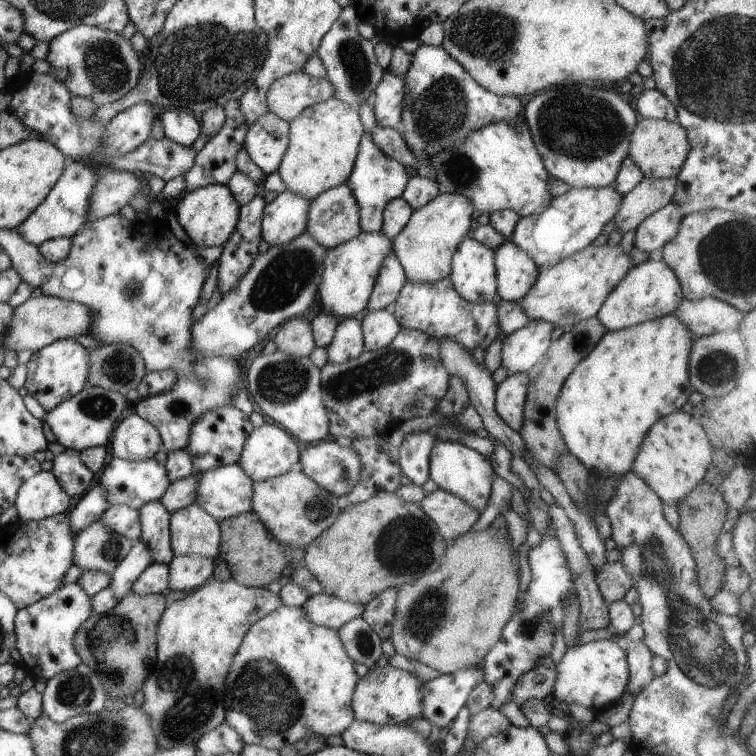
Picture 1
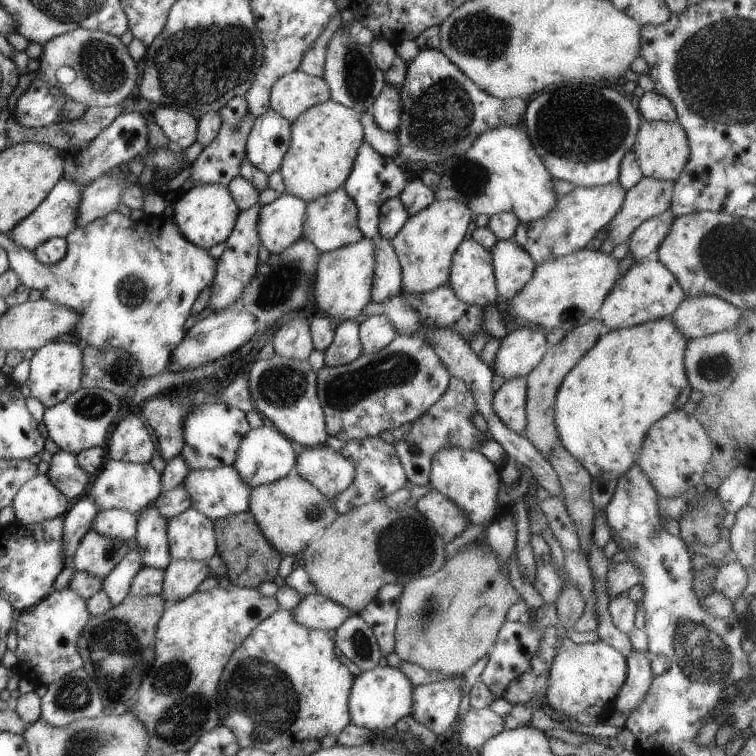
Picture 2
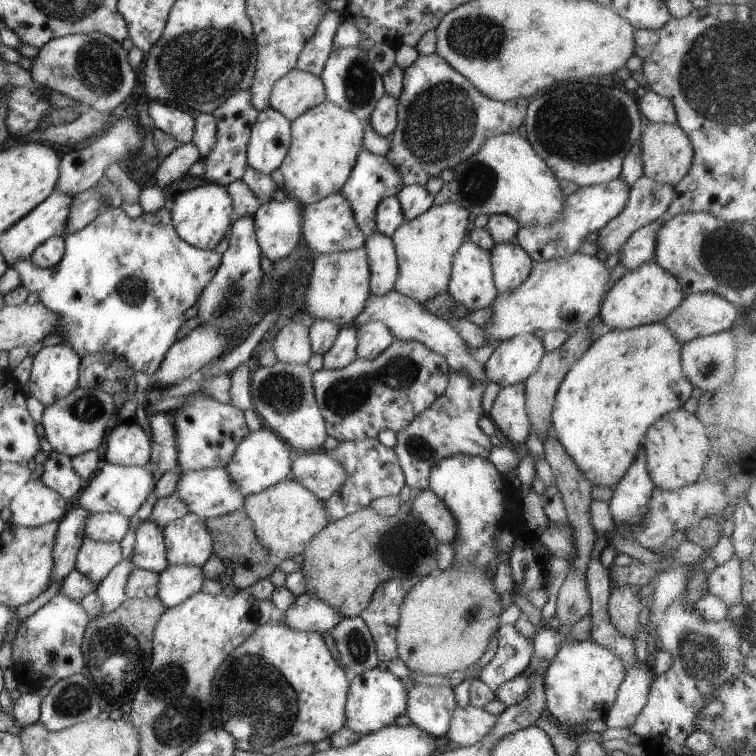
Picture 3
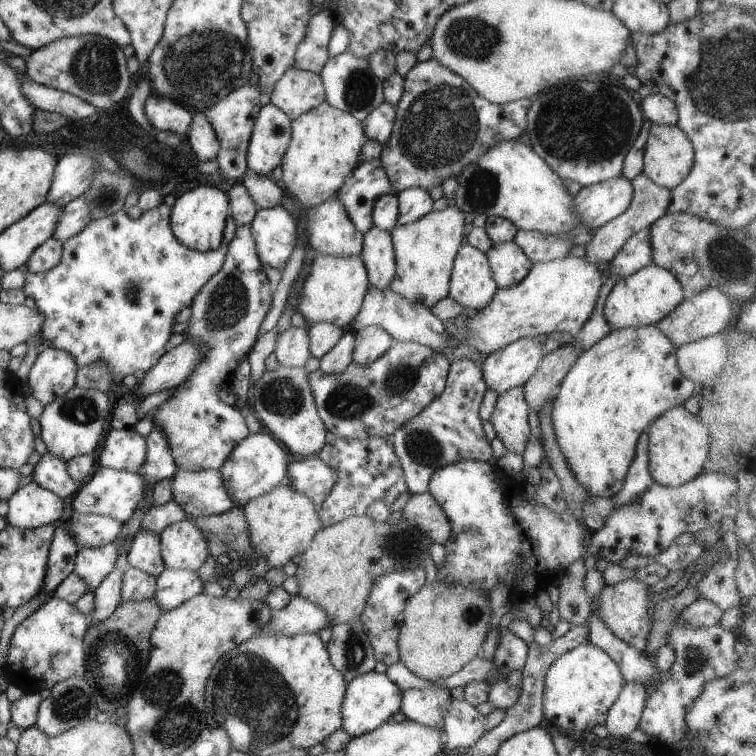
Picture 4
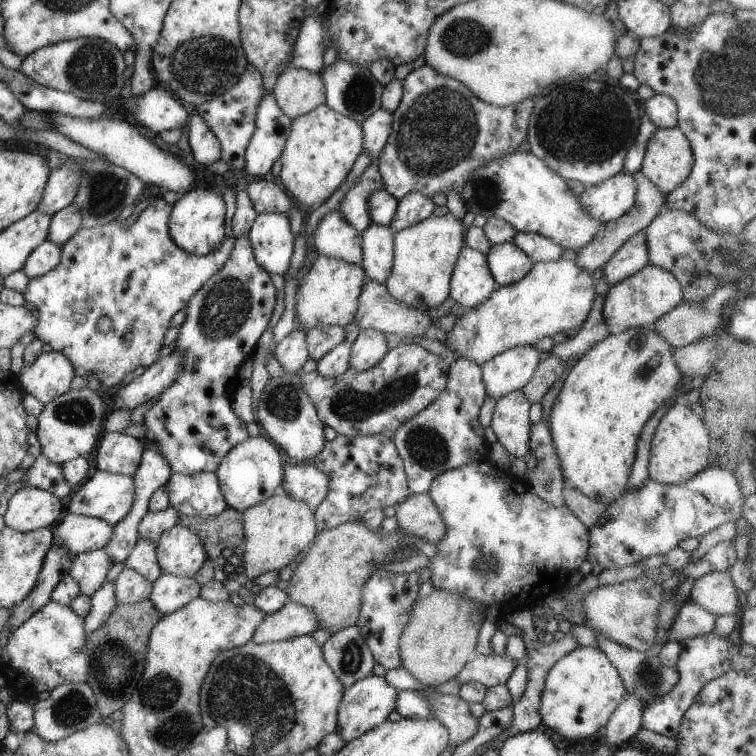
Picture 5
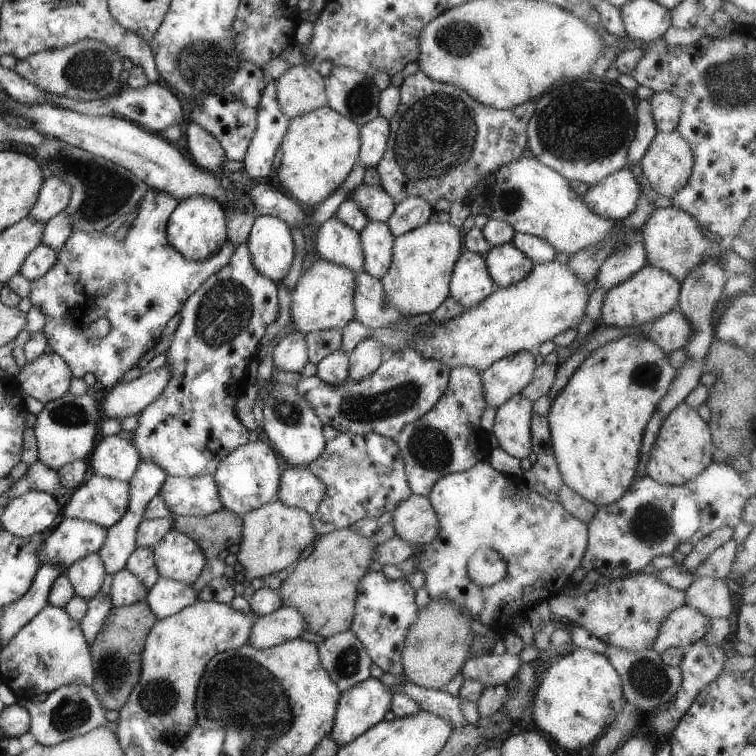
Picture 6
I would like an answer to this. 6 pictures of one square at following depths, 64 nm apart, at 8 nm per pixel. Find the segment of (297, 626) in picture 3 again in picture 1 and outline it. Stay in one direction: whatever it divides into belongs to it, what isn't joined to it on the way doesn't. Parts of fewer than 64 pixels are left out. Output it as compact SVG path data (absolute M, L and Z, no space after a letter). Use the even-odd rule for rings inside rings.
M326 593L313 594L301 606L306 618L315 625L339 629L353 618L360 617L364 605L354 604Z

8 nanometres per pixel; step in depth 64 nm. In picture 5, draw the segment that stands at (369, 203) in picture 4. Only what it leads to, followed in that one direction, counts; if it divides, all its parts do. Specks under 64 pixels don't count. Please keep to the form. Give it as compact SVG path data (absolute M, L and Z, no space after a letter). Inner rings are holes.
M374 159L362 172L360 180L345 194L339 206L343 217L362 232L371 222L368 197L372 192L385 188L379 169L379 159Z

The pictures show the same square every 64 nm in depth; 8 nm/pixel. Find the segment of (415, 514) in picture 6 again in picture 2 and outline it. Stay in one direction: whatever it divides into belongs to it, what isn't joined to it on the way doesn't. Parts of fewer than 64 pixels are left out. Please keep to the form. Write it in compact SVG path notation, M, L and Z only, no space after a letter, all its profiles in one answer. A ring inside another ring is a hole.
M432 488L417 500L415 507L431 520L445 543L452 542L469 525L467 514L454 501Z

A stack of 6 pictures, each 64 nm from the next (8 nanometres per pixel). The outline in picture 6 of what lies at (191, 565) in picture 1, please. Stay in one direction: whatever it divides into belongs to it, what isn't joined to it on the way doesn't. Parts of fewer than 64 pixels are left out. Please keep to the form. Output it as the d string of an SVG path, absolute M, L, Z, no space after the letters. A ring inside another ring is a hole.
M162 577L146 596L146 601L158 620L180 612L197 600L198 595L192 585Z

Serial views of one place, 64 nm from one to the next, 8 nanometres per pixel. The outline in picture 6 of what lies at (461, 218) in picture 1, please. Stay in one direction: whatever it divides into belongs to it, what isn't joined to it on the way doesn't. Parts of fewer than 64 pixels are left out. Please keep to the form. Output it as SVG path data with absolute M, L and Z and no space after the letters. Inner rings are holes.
M448 219L444 222L430 222L429 220L426 224L395 237L391 265L380 278L384 287L385 300L391 307L397 308L404 317L424 312L433 313L449 296L451 274L461 252L462 234L459 228L450 225Z

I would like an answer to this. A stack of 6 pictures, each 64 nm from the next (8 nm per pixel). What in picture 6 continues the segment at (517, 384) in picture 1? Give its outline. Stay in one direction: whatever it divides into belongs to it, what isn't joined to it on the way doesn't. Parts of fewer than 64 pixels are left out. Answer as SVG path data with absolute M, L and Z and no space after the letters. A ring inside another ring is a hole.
M521 393L511 396L501 407L496 409L495 423L491 435L494 435L499 446L510 456L526 458L531 449L531 418L533 415L533 403Z

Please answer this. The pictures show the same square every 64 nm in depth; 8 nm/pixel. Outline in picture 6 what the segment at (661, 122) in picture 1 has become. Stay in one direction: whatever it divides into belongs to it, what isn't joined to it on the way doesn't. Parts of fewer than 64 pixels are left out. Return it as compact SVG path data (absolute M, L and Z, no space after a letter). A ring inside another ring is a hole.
M676 128L656 134L639 163L654 192L672 198L688 184L693 160L689 142Z

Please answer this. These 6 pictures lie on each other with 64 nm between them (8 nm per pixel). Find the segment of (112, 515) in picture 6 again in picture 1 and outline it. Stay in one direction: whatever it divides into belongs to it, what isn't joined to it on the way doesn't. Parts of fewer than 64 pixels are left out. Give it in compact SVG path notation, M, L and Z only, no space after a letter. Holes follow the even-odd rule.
M114 456L110 463L104 466L104 472L98 482L105 491L108 503L126 505L136 510L140 510L144 503L158 501L170 483L166 467L156 462L154 458L145 461L129 461Z

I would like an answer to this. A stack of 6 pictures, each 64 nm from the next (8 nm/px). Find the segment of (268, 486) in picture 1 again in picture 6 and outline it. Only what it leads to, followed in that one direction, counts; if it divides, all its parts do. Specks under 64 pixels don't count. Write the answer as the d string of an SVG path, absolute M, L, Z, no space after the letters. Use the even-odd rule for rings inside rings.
M274 499L243 516L241 542L229 558L243 570L245 583L249 583L256 577L262 578L280 570L291 569L300 559L302 551L313 544L316 535L312 515Z

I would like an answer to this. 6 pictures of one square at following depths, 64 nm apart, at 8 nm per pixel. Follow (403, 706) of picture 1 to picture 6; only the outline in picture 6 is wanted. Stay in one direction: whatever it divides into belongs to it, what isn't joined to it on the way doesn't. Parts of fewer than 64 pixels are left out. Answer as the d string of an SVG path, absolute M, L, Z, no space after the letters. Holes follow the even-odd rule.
M373 677L367 678L361 683L355 684L352 688L341 694L336 712L335 721L330 738L339 746L344 746L356 740L363 732L372 728L380 721L384 721L386 712L391 710L391 700L394 696L392 689Z

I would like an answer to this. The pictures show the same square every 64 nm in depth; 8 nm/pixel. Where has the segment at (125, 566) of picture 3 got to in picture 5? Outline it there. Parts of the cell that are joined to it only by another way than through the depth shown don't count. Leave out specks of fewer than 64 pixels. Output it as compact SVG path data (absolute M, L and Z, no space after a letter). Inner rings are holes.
M115 581L104 582L93 594L90 604L90 612L83 618L84 630L87 636L98 630L106 622L114 607L118 605L115 598Z

